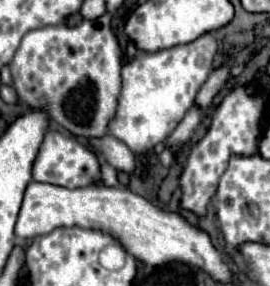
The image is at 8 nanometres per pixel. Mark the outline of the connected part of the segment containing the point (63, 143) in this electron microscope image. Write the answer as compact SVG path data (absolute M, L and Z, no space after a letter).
M49 130L45 134L45 140L43 140L41 148L39 148L39 156L33 164L33 180L63 186L63 188L89 186L95 180L99 180L99 162L97 162L97 156L91 154L73 136L67 136L59 130Z

